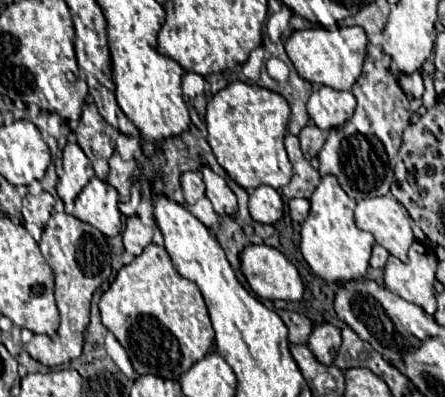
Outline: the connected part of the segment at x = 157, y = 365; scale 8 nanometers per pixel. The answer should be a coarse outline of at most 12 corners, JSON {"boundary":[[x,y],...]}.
{"boundary":[[149,244],[101,294],[137,374],[213,350],[203,296]]}

